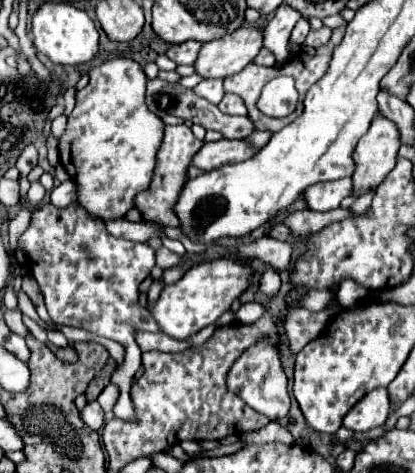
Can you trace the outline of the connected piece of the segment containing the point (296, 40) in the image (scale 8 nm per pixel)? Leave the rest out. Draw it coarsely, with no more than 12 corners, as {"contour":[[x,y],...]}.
{"contour":[[305,18],[295,24],[289,42],[303,44],[311,30]]}

